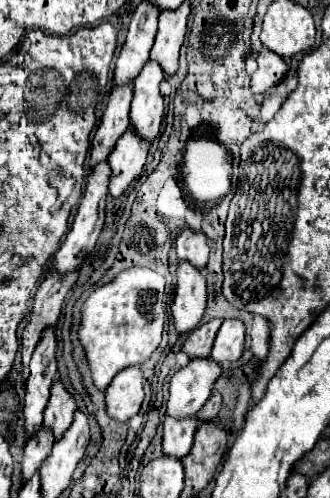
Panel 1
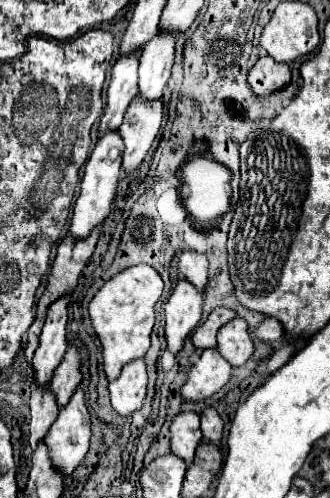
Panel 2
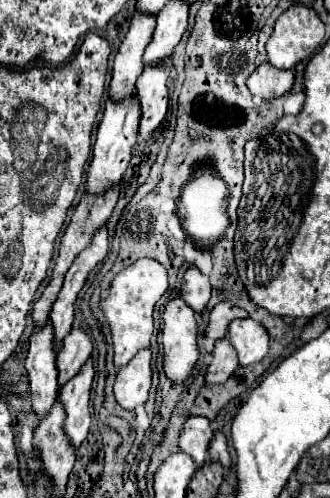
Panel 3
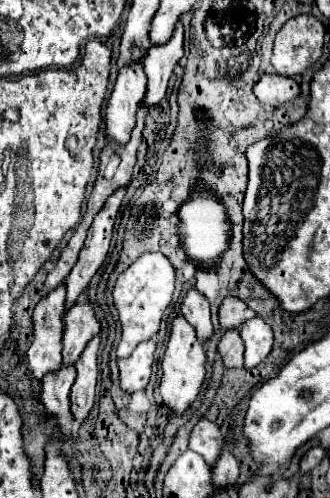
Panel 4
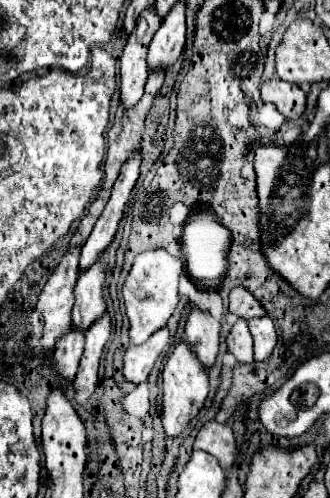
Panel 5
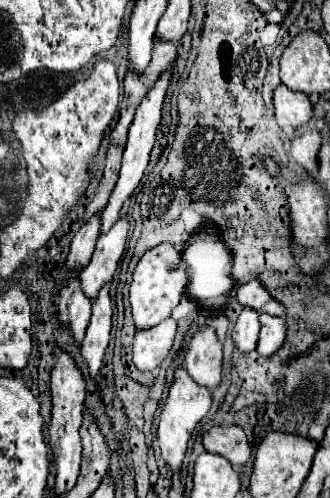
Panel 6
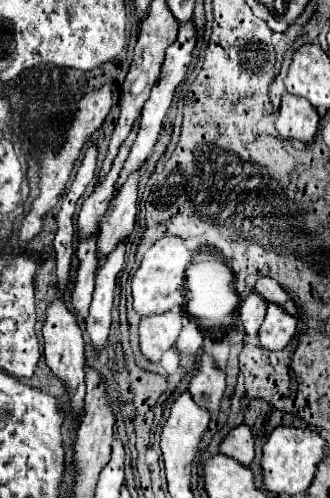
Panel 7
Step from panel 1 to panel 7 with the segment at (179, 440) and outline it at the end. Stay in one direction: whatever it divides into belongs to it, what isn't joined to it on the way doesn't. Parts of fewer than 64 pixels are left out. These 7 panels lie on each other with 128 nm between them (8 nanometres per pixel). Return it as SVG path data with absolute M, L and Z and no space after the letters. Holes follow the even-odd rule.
M240 424L236 428L232 428L224 440L218 444L218 450L234 460L238 460L240 464L248 466L254 460L254 438L250 432L250 426Z

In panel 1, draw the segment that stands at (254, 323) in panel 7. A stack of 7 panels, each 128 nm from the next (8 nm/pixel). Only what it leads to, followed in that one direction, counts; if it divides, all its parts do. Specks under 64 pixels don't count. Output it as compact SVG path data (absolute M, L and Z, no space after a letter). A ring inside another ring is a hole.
M200 358L200 360L190 360L188 366L180 368L172 380L170 380L170 396L168 396L168 402L166 402L166 414L172 416L172 418L196 418L198 410L204 406L204 402L210 398L212 394L212 386L214 382L220 378L222 374L222 366L216 364L214 360L210 358Z

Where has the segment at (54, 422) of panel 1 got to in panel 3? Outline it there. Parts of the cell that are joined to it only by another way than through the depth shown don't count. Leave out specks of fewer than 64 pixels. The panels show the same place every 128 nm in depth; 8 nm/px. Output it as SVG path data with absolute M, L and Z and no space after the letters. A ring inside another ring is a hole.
M72 328L72 332L64 338L64 348L56 356L58 384L64 386L68 380L72 380L86 364L90 354L92 354L90 338L84 334L84 330Z

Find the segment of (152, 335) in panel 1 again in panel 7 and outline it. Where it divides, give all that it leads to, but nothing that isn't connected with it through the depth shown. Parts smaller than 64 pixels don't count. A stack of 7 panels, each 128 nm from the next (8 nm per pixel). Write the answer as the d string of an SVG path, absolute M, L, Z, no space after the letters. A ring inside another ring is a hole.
M164 236L154 242L142 258L140 268L132 276L132 306L140 316L164 314L176 306L184 304L184 272L186 264L192 260L192 252L182 244L178 236Z

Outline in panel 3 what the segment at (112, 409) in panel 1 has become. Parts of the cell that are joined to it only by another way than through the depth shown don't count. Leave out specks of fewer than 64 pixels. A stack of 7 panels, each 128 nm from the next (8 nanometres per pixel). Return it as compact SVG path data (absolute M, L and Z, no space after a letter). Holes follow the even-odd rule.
M140 350L124 368L118 370L114 382L116 402L124 410L146 404L150 390L150 350Z

